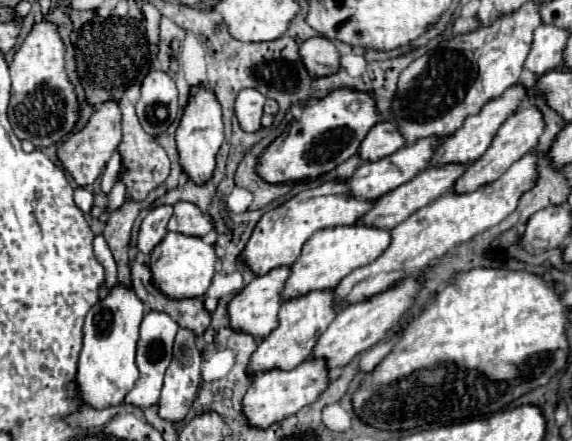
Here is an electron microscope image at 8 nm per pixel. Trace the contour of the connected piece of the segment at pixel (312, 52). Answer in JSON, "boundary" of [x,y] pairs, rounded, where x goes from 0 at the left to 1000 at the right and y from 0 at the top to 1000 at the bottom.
{"boundary":[[[551,82],[523,104],[523,127],[533,154],[551,172],[575,172],[593,159],[593,118],[575,86]]]}

